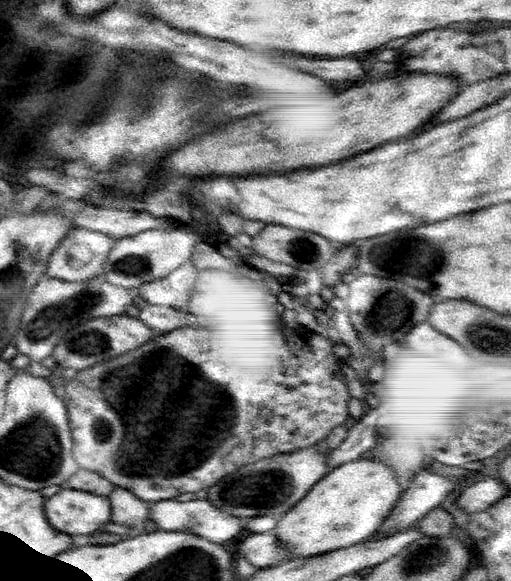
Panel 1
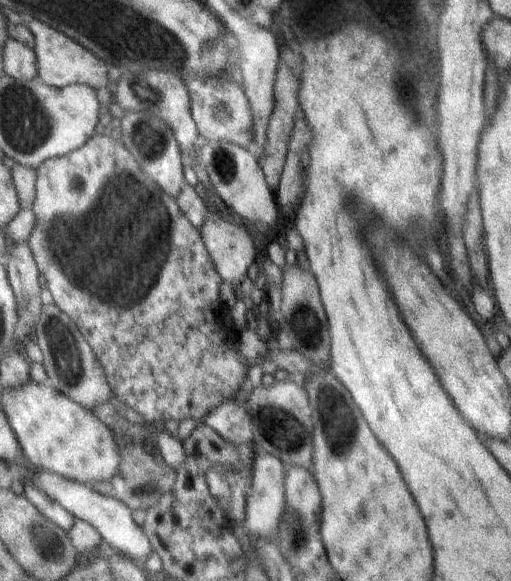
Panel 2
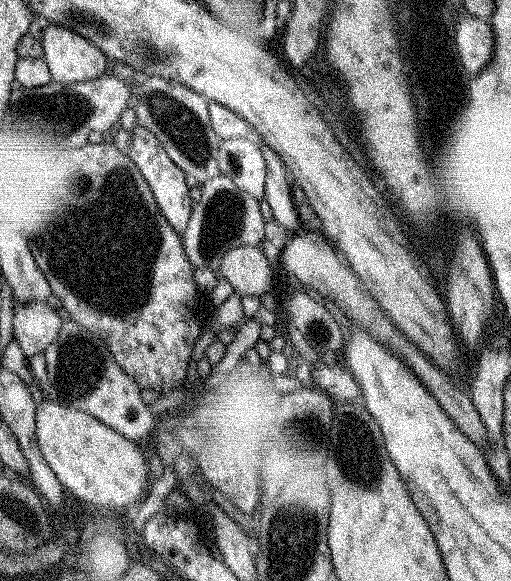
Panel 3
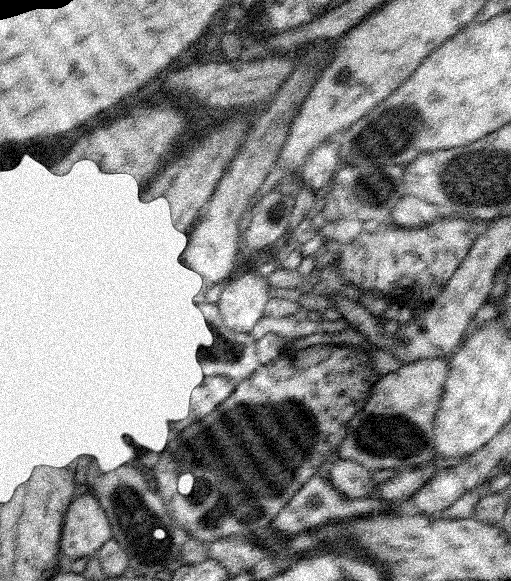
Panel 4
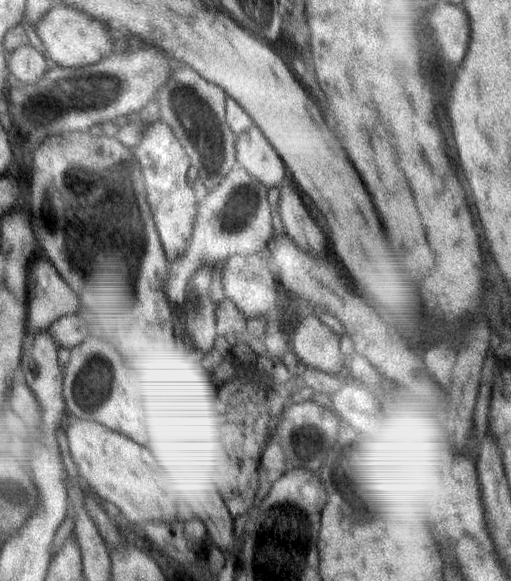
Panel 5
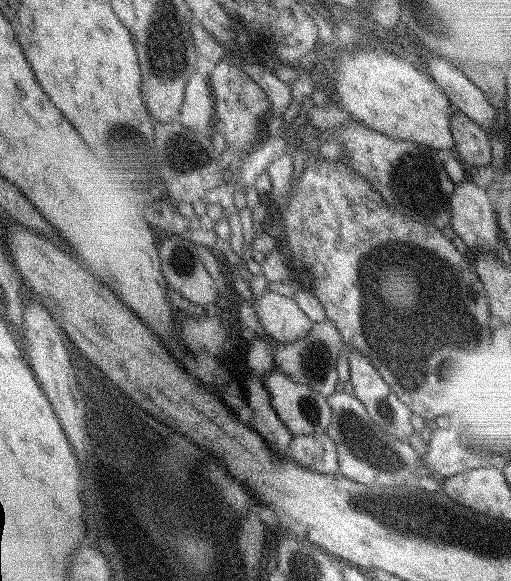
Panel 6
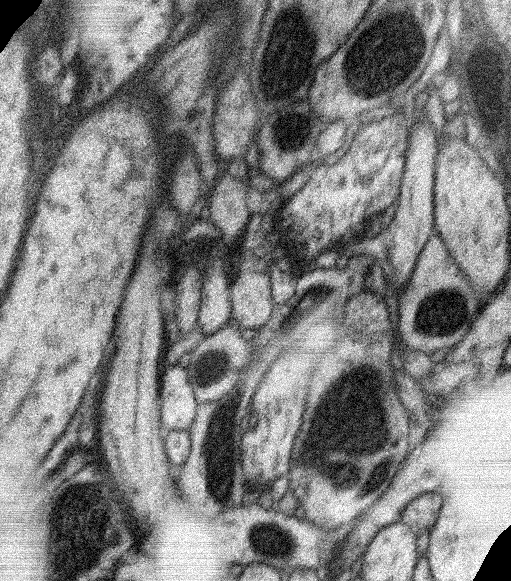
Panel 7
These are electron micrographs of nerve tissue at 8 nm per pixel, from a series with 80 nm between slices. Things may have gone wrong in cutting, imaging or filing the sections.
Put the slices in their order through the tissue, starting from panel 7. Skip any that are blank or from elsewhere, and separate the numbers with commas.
7, 5, 4, 3, 6, 1, 2

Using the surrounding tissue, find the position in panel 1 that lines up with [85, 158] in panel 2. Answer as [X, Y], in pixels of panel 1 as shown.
[80, 413]

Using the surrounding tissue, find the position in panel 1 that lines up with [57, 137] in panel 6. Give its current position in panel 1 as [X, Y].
[481, 189]

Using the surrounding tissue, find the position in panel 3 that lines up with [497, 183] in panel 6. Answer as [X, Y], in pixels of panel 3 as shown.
[0, 350]

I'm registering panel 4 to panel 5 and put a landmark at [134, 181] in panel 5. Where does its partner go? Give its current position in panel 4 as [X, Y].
[191, 440]

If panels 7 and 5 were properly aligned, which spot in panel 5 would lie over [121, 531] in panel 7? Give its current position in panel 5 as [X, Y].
[230, 13]

